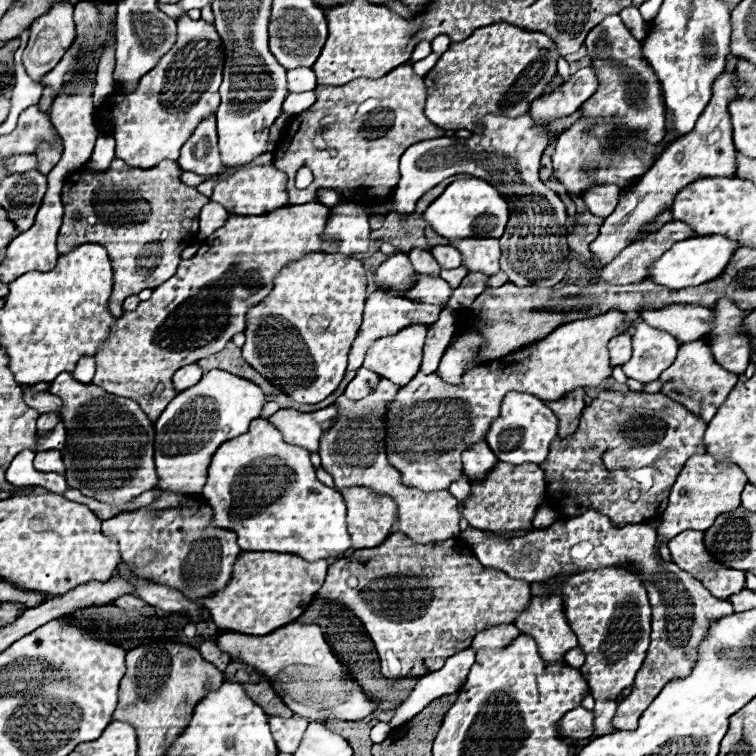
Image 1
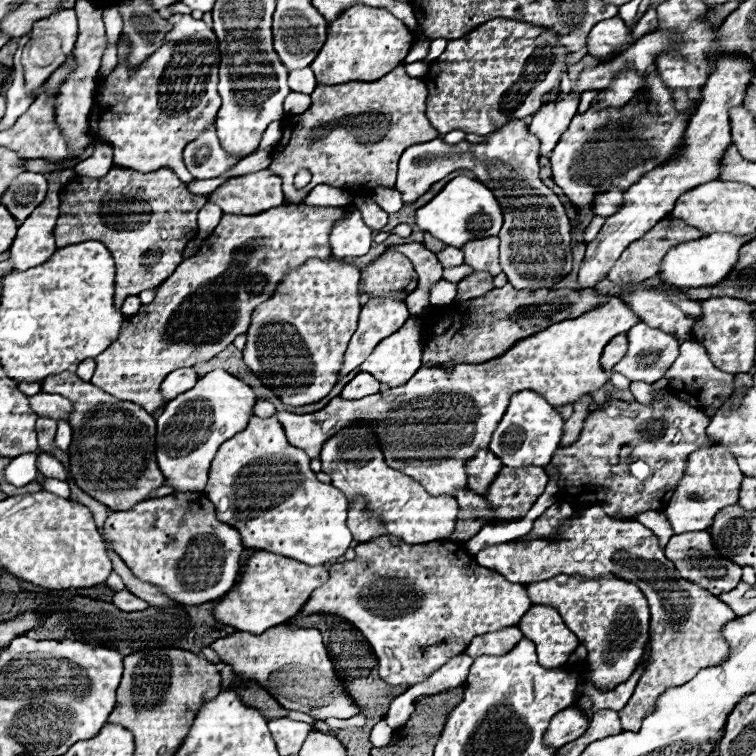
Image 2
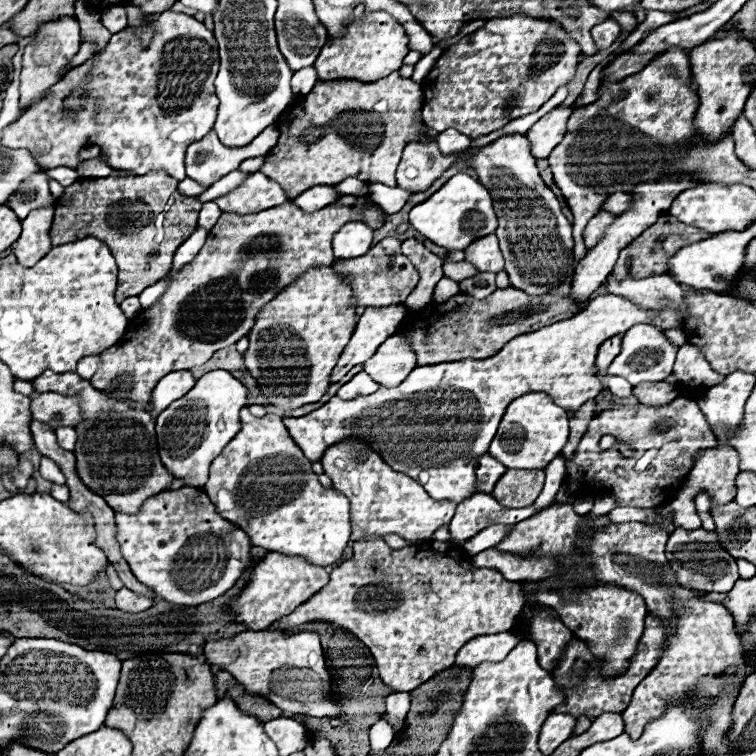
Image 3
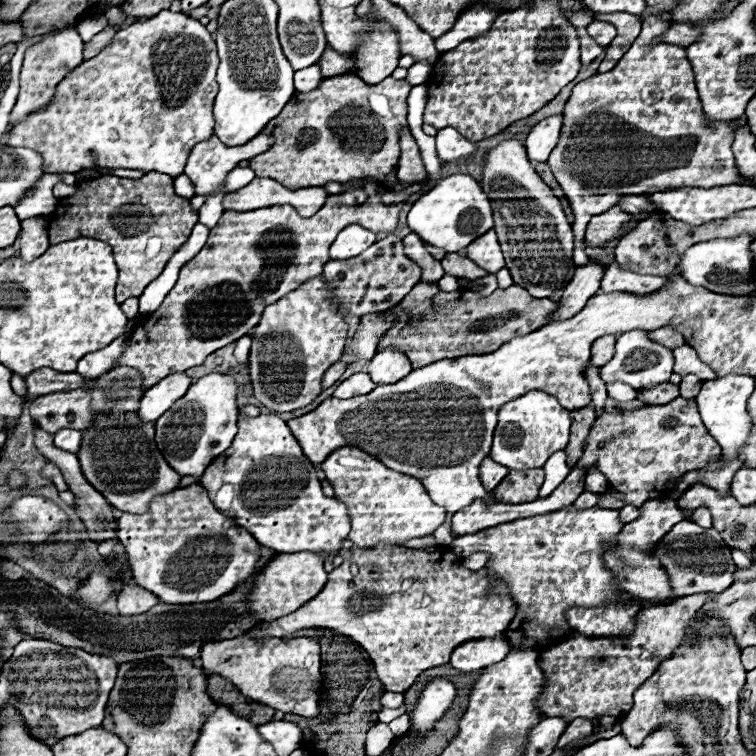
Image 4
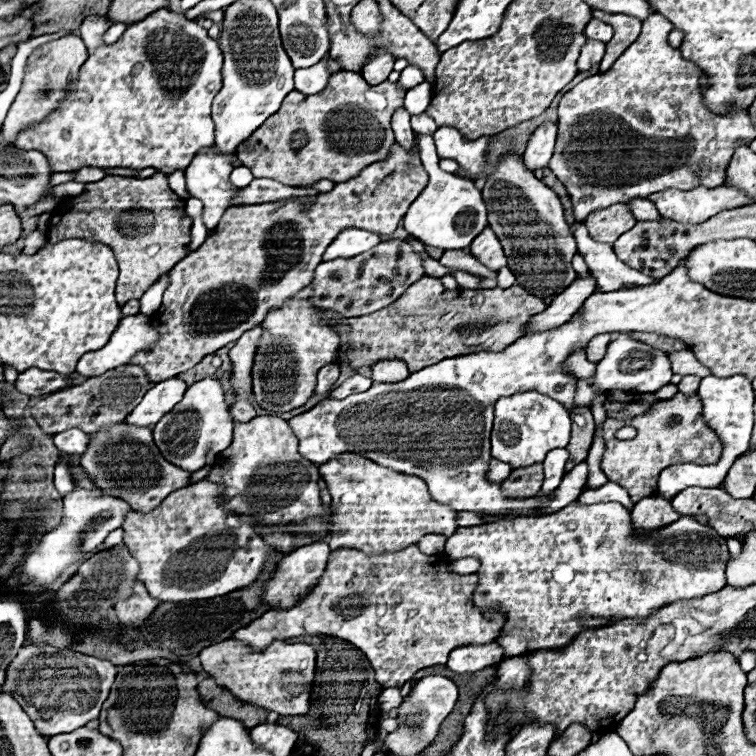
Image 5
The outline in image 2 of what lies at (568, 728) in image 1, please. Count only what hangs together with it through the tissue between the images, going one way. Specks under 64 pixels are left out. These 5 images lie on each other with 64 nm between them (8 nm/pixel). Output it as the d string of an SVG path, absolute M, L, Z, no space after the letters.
M566 708L550 720L548 730L544 734L544 744L550 748L560 748L568 740L576 740L576 736L584 734L586 726L588 726L588 716L582 710Z

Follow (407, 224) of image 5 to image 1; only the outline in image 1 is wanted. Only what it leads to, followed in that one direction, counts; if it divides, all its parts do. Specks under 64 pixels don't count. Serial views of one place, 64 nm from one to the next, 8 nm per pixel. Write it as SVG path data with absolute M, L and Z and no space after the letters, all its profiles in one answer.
M480 178L454 180L422 214L428 226L450 244L462 238L500 238L508 222L508 204L496 188Z

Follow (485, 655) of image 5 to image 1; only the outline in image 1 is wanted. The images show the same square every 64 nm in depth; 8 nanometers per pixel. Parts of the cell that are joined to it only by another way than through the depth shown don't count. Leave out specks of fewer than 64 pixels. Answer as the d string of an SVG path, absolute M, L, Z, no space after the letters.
M500 624L496 628L488 628L484 632L480 632L474 640L472 640L472 650L498 650L504 648L508 644L512 644L512 640L516 640L516 636L520 636L520 630L514 624Z

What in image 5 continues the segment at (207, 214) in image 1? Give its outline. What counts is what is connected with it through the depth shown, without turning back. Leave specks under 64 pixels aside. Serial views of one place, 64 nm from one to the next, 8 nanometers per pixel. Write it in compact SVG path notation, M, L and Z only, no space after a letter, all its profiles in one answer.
M208 148L204 152L200 152L200 156L196 156L196 160L192 160L192 164L186 168L186 192L192 198L200 198L204 202L204 224L212 230L218 226L222 214L232 206L232 200L238 194L238 188L234 188L230 184L230 172L232 172L232 160L236 158L236 154L228 154L228 156L220 156L216 154L216 148Z

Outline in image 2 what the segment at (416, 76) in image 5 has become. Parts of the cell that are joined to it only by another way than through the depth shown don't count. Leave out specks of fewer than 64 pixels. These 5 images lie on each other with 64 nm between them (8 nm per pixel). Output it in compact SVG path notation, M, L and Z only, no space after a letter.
M438 38L438 40L432 40L430 42L430 50L428 50L428 56L426 56L426 66L430 66L442 52L444 52L444 48L446 48L446 44L448 44L448 40L444 40L444 38Z

